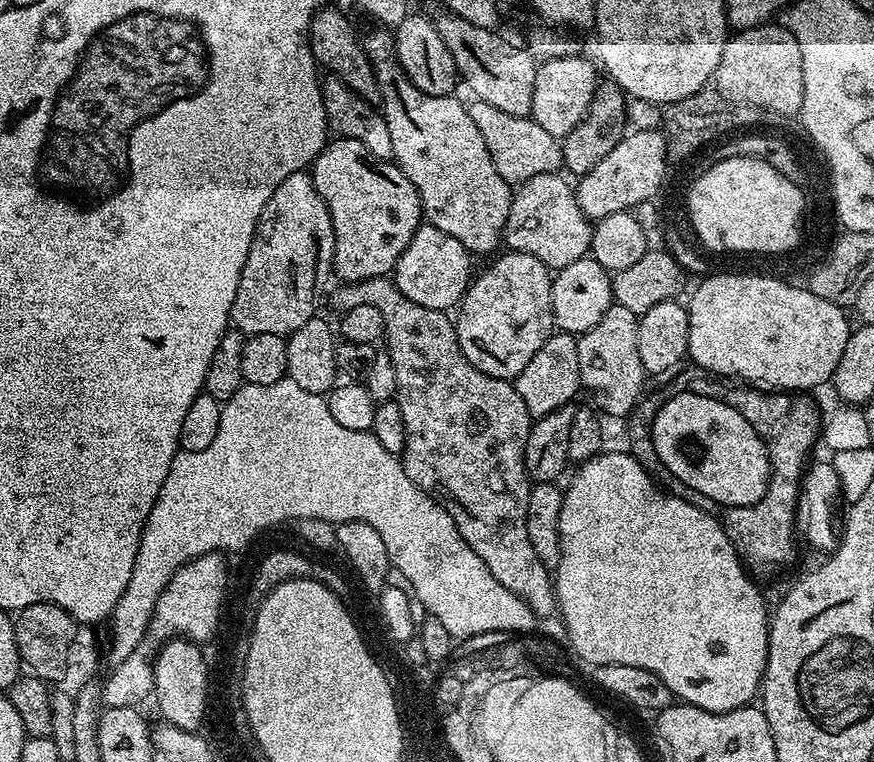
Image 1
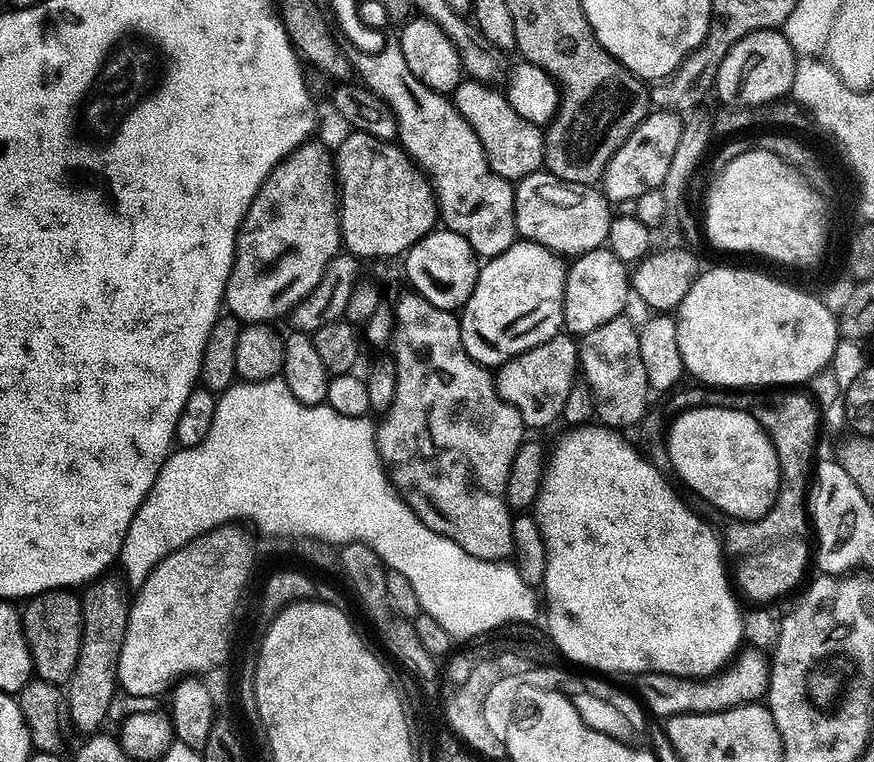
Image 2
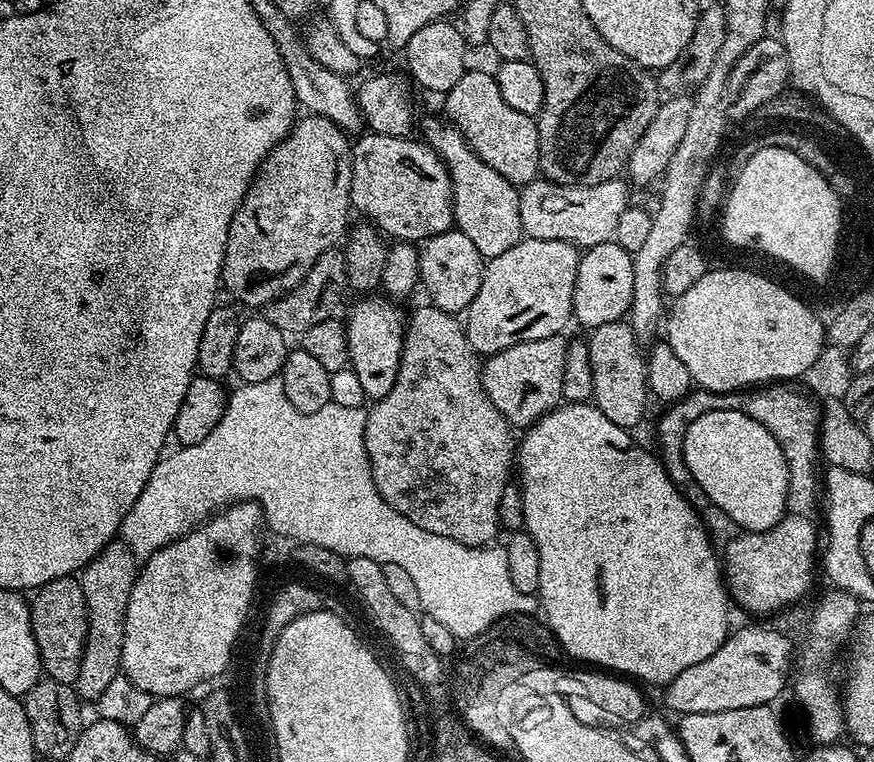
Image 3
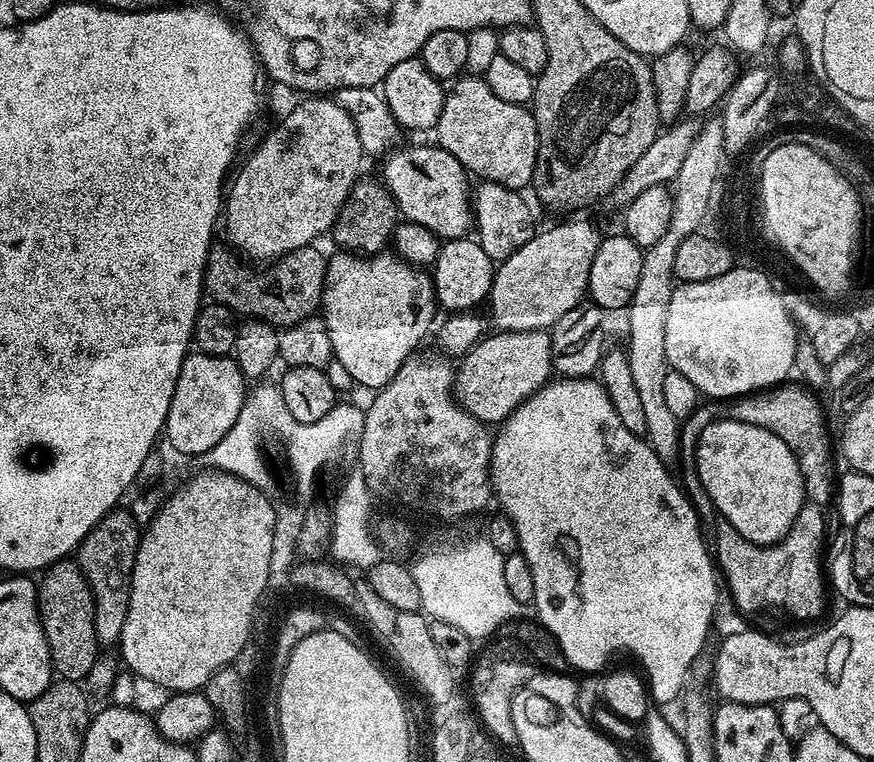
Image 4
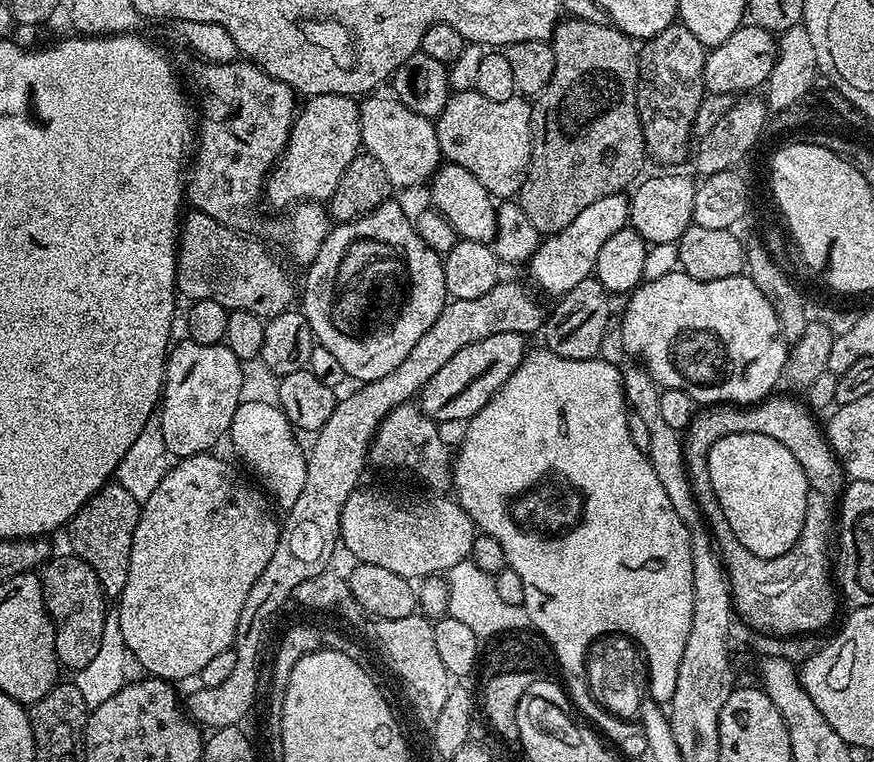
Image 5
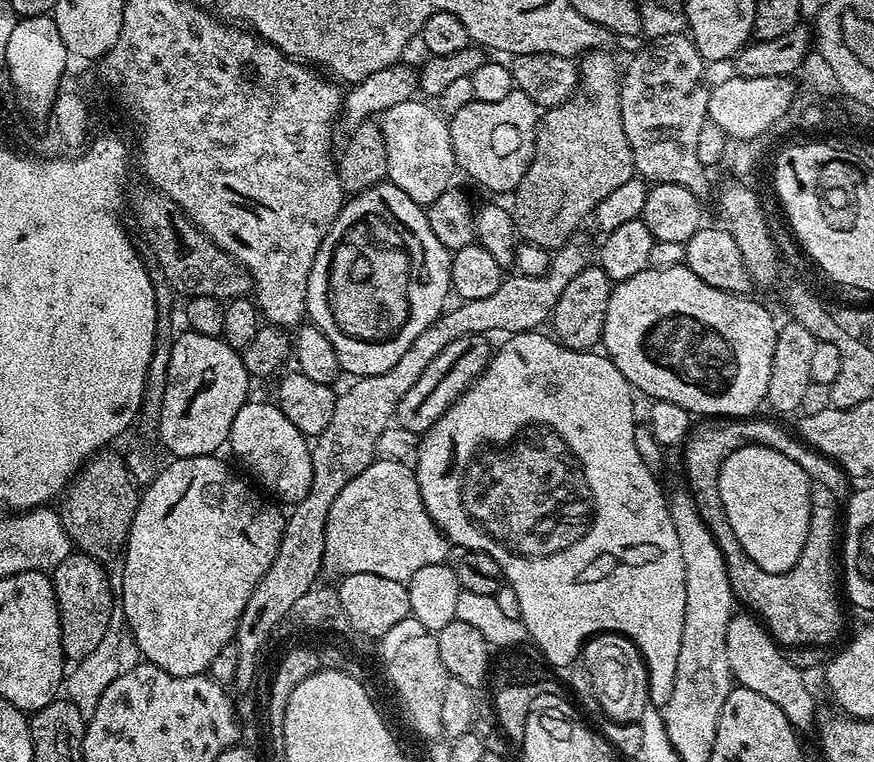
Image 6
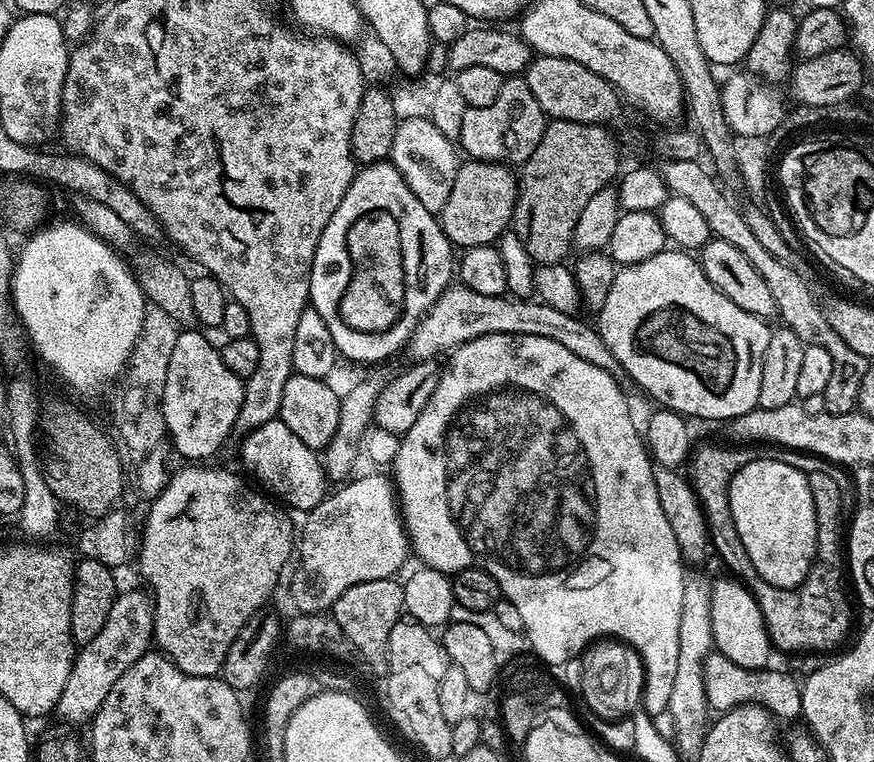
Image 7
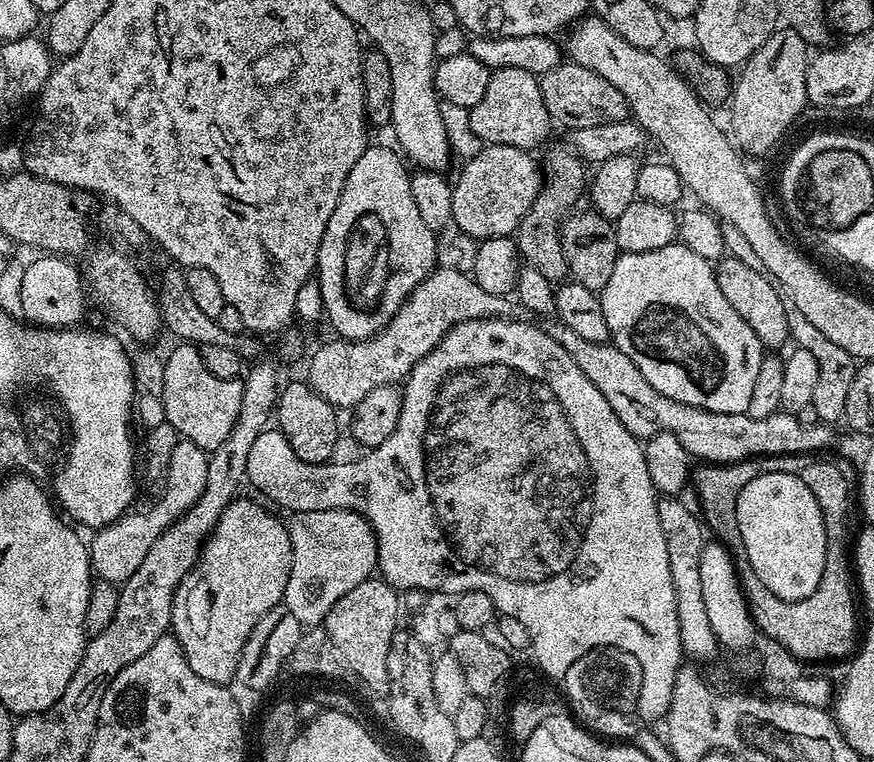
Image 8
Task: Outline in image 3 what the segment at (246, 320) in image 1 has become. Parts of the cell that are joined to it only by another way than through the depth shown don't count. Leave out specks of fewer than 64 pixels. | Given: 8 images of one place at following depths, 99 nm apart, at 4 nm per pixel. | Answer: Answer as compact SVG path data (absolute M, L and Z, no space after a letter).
M301 115L286 138L278 141L264 157L230 222L224 269L220 271L223 291L249 304L252 310L263 309L279 300L303 282L323 252L336 248L345 239L350 227L348 212L351 208L352 158L349 137L326 118Z

